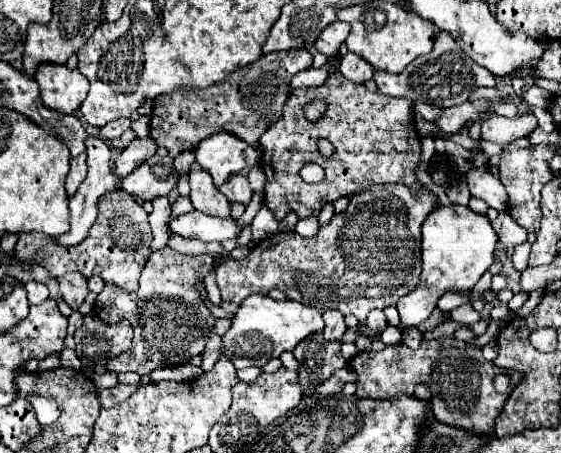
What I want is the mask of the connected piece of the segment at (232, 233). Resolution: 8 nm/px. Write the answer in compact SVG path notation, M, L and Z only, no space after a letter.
M192 211L170 219L170 231L186 239L200 241L226 241L236 239L244 227L234 217L212 217L200 211Z

